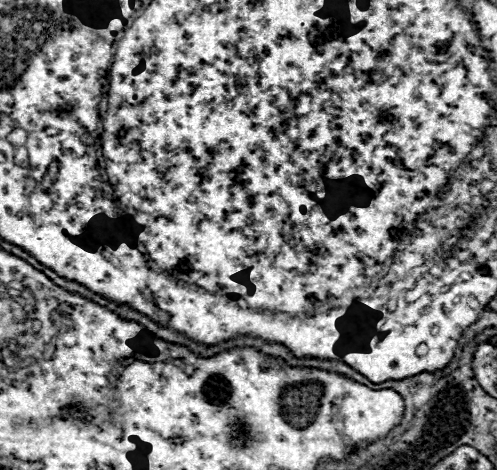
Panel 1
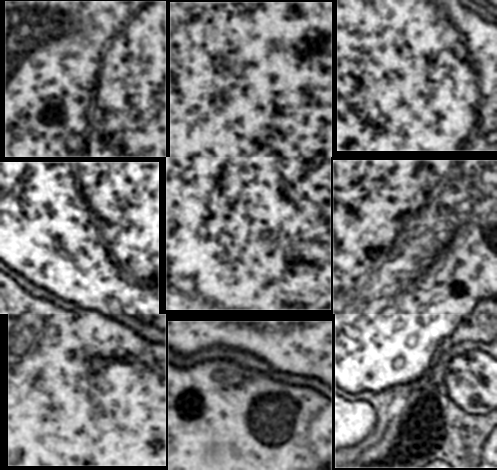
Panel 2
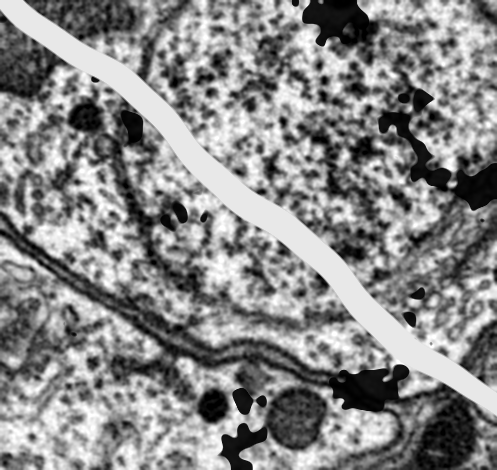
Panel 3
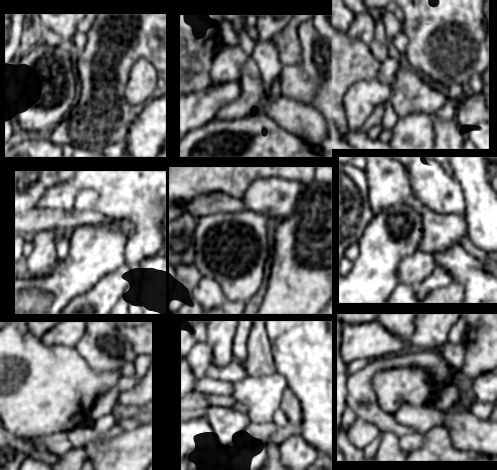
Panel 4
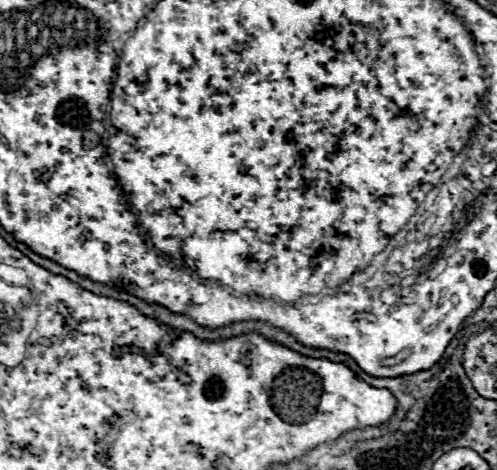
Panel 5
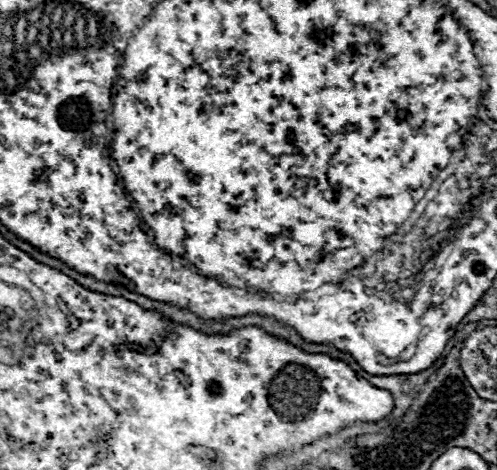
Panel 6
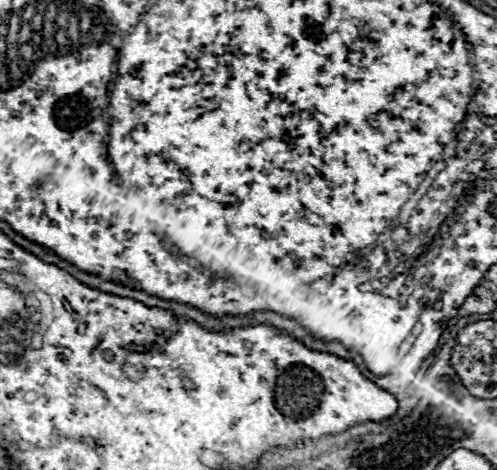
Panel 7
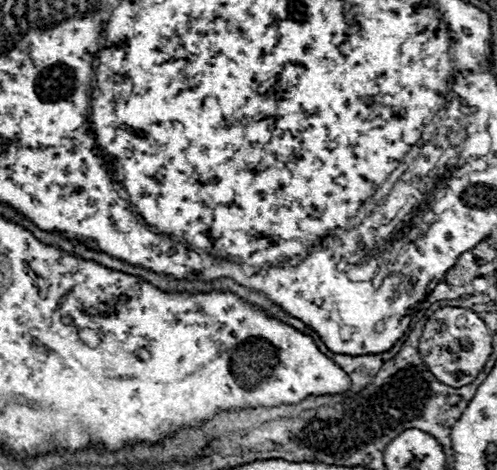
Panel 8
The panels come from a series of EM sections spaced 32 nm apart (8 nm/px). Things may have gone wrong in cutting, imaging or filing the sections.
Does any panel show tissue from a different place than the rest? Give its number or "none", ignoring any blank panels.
4

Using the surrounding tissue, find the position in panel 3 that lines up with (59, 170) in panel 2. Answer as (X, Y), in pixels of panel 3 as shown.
(100, 167)

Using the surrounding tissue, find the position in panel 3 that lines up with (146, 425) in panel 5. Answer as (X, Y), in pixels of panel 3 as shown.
(143, 439)

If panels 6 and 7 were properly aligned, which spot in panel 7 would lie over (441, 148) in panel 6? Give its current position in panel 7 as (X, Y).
(435, 145)

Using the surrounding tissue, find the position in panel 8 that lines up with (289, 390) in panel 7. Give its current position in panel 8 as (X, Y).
(246, 363)

